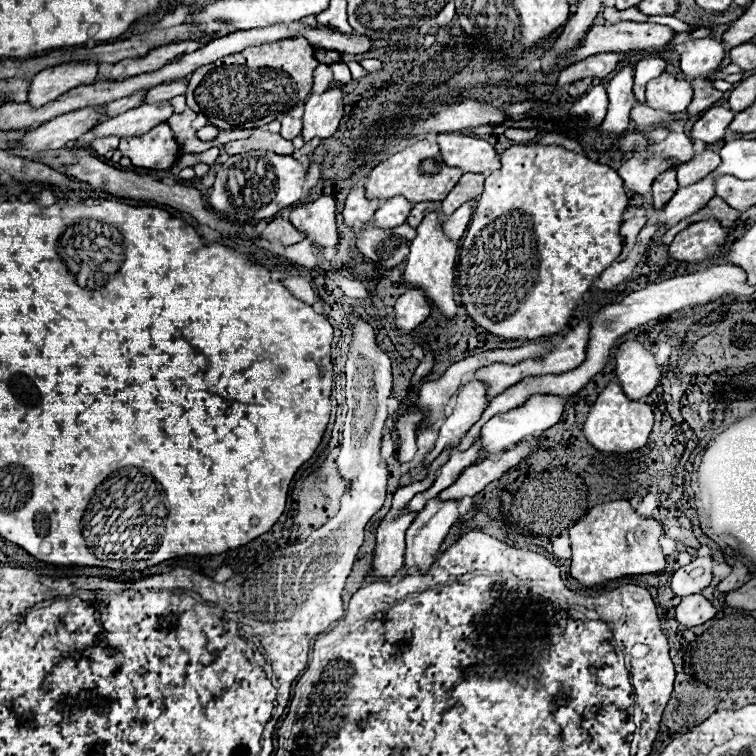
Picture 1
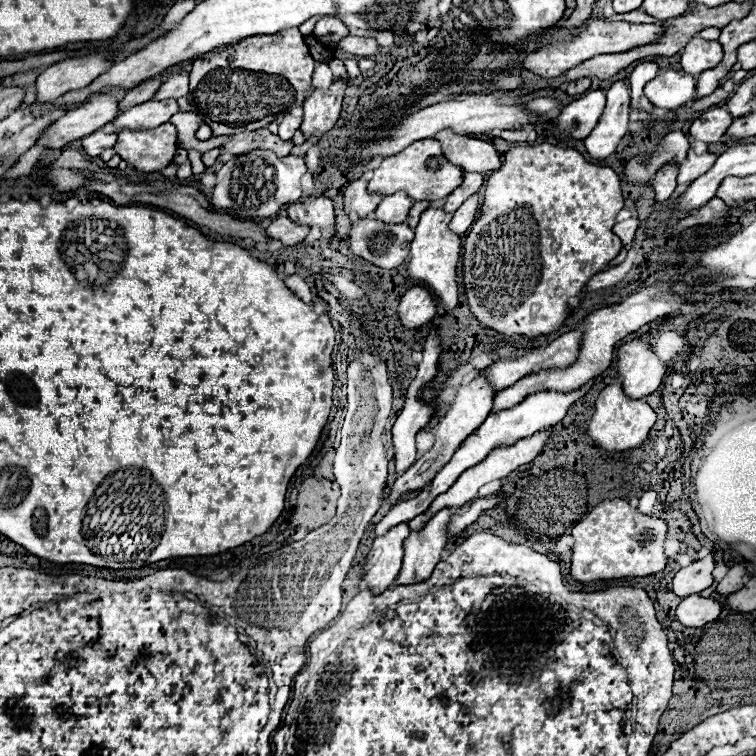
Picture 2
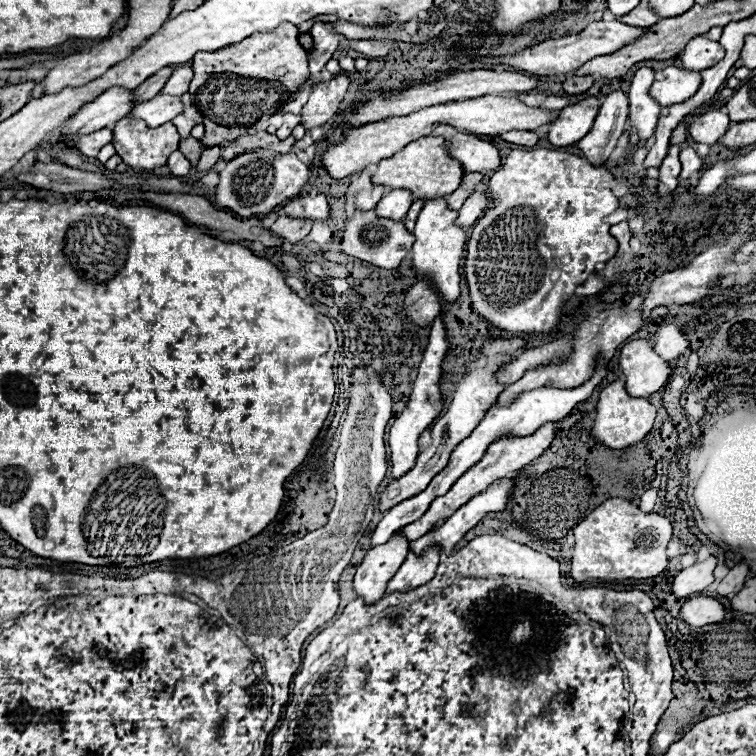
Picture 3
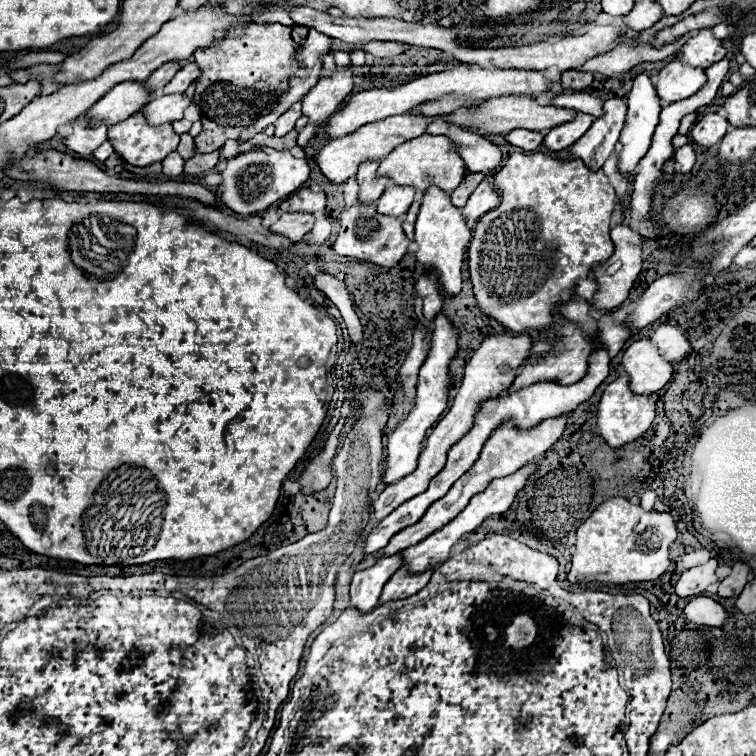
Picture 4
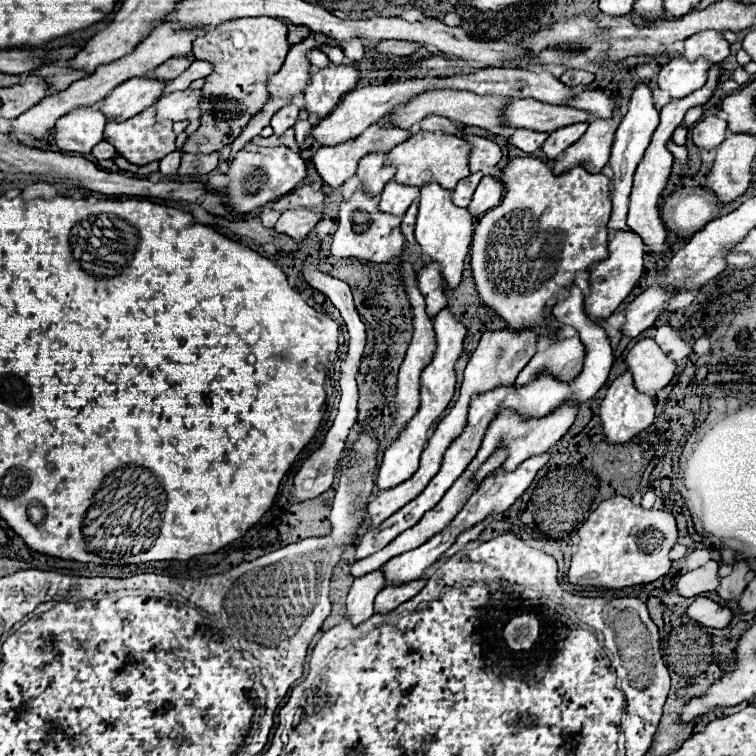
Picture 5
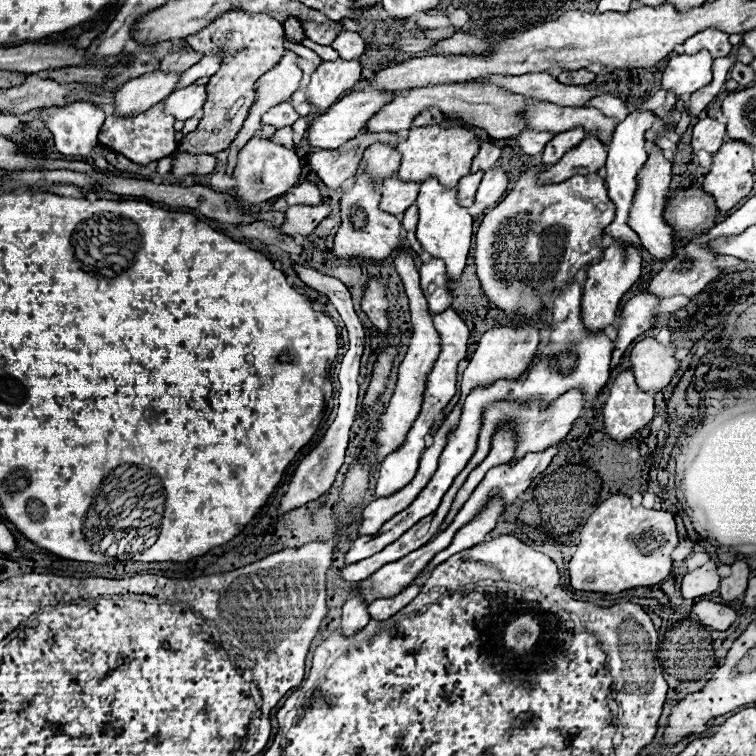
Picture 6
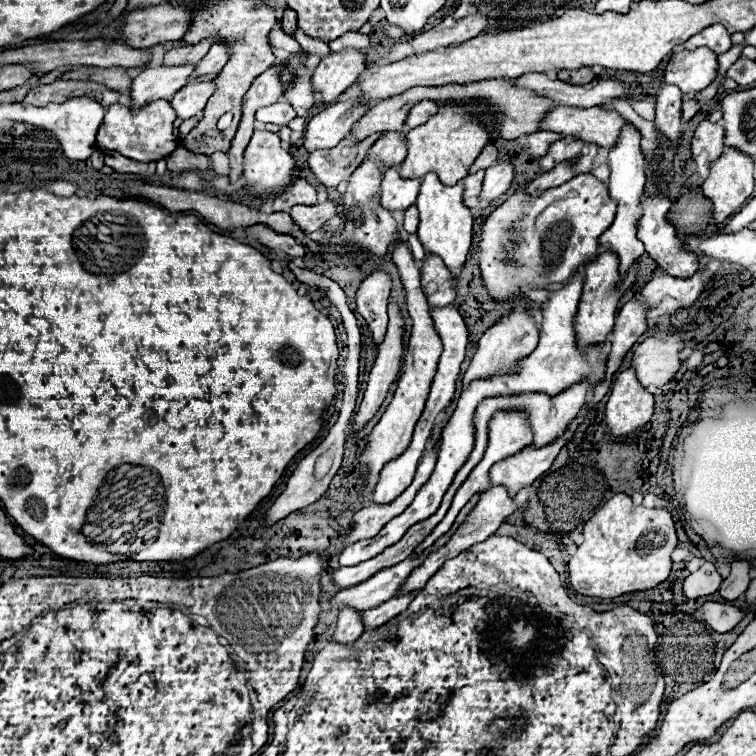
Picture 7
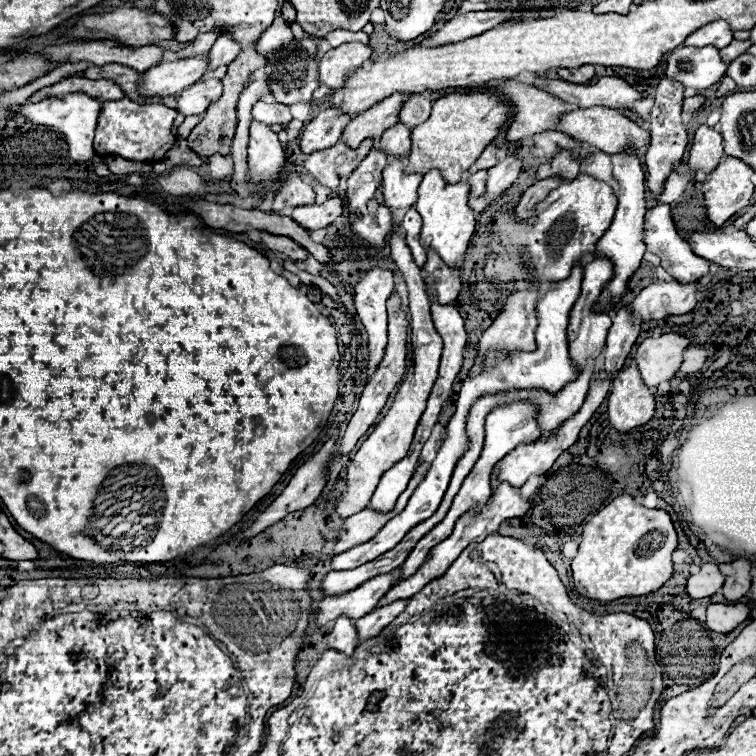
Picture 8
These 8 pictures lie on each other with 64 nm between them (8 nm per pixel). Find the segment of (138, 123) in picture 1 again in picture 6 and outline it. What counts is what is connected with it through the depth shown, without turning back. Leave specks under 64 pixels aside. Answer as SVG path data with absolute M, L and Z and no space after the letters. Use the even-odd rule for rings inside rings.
M190 84L190 86L182 88L182 90L172 92L164 100L164 104L166 104L166 112L172 114L176 120L188 120L198 110L202 110L204 100L206 100L206 86Z

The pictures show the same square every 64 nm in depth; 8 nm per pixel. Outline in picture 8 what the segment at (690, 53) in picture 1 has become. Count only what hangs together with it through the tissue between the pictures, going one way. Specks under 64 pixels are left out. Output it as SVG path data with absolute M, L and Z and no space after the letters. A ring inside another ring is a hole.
M714 20L710 24L704 24L696 32L692 32L684 40L684 46L698 48L698 46L704 46L704 44L712 44L716 48L726 48L730 42L732 42L730 24L726 20Z

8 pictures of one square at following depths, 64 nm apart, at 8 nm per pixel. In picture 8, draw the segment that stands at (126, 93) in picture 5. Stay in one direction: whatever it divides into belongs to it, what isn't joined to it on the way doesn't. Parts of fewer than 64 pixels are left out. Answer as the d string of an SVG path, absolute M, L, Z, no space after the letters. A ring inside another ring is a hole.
M208 54L160 62L142 74L140 94L142 96L176 96L186 86L198 82L208 70Z

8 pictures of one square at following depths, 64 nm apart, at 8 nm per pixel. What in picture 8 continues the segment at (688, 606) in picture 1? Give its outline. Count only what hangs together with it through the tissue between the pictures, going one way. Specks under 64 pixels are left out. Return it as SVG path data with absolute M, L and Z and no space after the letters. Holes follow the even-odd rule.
M710 604L706 626L718 634L728 634L746 620L748 612L750 608L746 604Z

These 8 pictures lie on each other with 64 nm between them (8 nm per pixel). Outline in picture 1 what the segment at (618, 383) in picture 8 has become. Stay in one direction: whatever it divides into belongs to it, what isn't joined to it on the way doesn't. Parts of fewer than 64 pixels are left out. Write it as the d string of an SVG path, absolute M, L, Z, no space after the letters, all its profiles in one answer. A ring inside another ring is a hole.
M608 384L594 402L588 420L584 422L584 434L588 442L600 452L634 452L648 442L648 434L654 426L652 406L638 400L628 400L620 384Z

